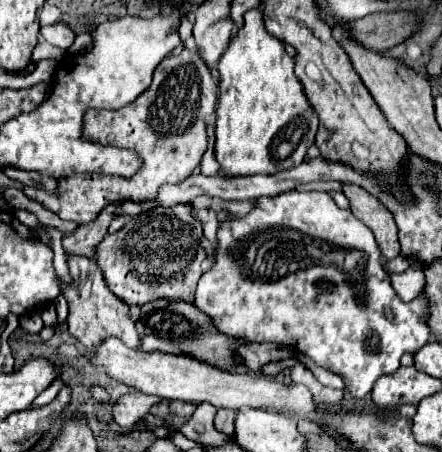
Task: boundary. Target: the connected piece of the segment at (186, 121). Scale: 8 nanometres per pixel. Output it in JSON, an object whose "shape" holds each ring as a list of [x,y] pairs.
{"shape":[[[183,50],[179,56],[167,56],[159,68],[155,68],[151,86],[131,104],[119,110],[87,110],[83,116],[85,140],[95,140],[103,146],[129,148],[141,156],[143,168],[129,178],[99,176],[95,172],[87,172],[87,176],[65,176],[65,180],[57,180],[55,192],[27,188],[27,198],[41,202],[61,220],[73,220],[77,224],[95,220],[95,216],[111,202],[151,200],[163,184],[183,182],[201,162],[201,156],[207,150],[205,122],[211,114],[215,114],[217,104],[217,82],[197,52]]]}

